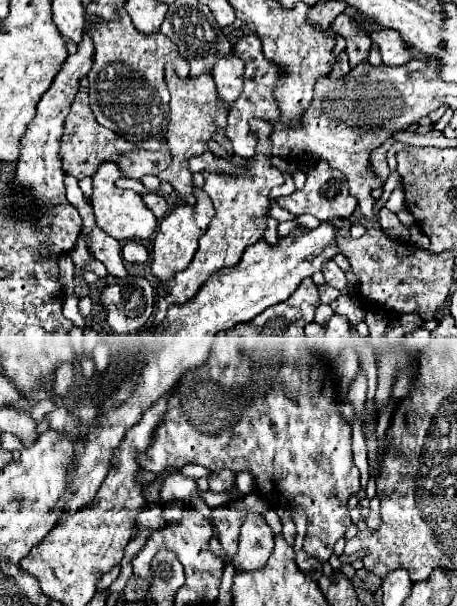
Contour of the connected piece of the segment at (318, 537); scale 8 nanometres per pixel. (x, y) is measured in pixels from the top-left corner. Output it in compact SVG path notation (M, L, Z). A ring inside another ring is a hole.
M311 278L303 280L299 284L299 288L293 292L293 296L289 300L285 300L283 304L275 304L275 308L267 308L267 312L255 316L255 320L249 320L247 324L237 324L229 330L223 330L215 336L215 342L211 346L211 354L207 358L207 364L195 368L195 372L187 372L187 376L183 376L183 380L179 382L173 398L169 400L169 408L163 416L163 424L155 430L155 442L153 446L147 450L147 454L139 454L139 462L143 468L151 468L151 472L161 472L165 468L181 468L183 464L201 464L205 466L209 472L221 472L221 470L231 470L235 474L239 472L251 472L255 478L255 488L257 492L265 498L265 504L279 510L305 510L307 512L307 536L305 536L305 546L303 550L321 560L327 562L329 556L333 554L333 546L339 538L343 538L345 530L353 524L350 511L347 510L347 498L353 496L355 492L359 492L361 484L359 484L359 468L353 462L353 452L351 452L351 426L349 422L341 416L339 408L337 408L337 390L335 390L335 382L331 382L331 374L333 368L329 362L315 358L311 354L311 350L305 344L305 334L303 328L305 324L313 322L313 312L319 306L319 292L317 286L313 284Z

